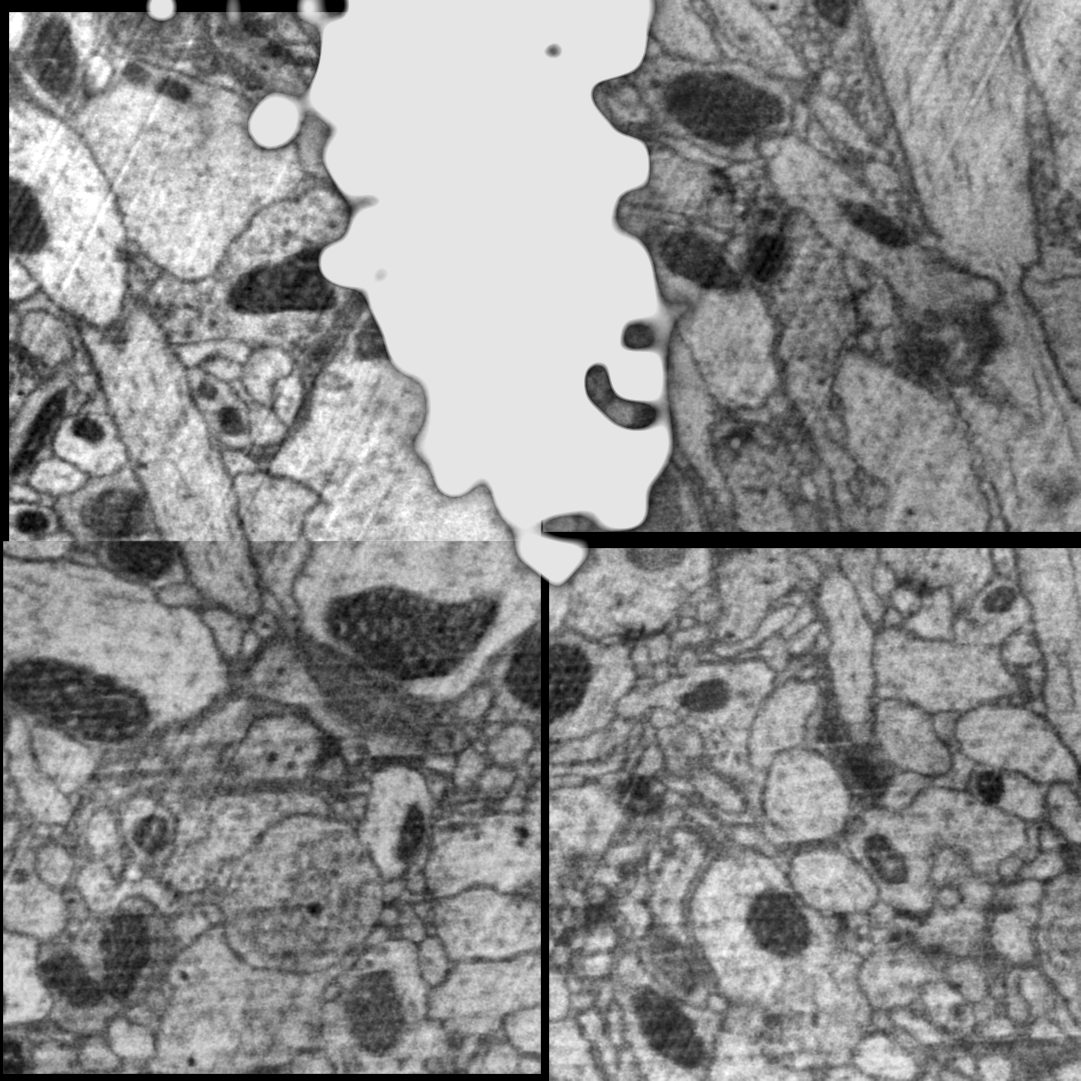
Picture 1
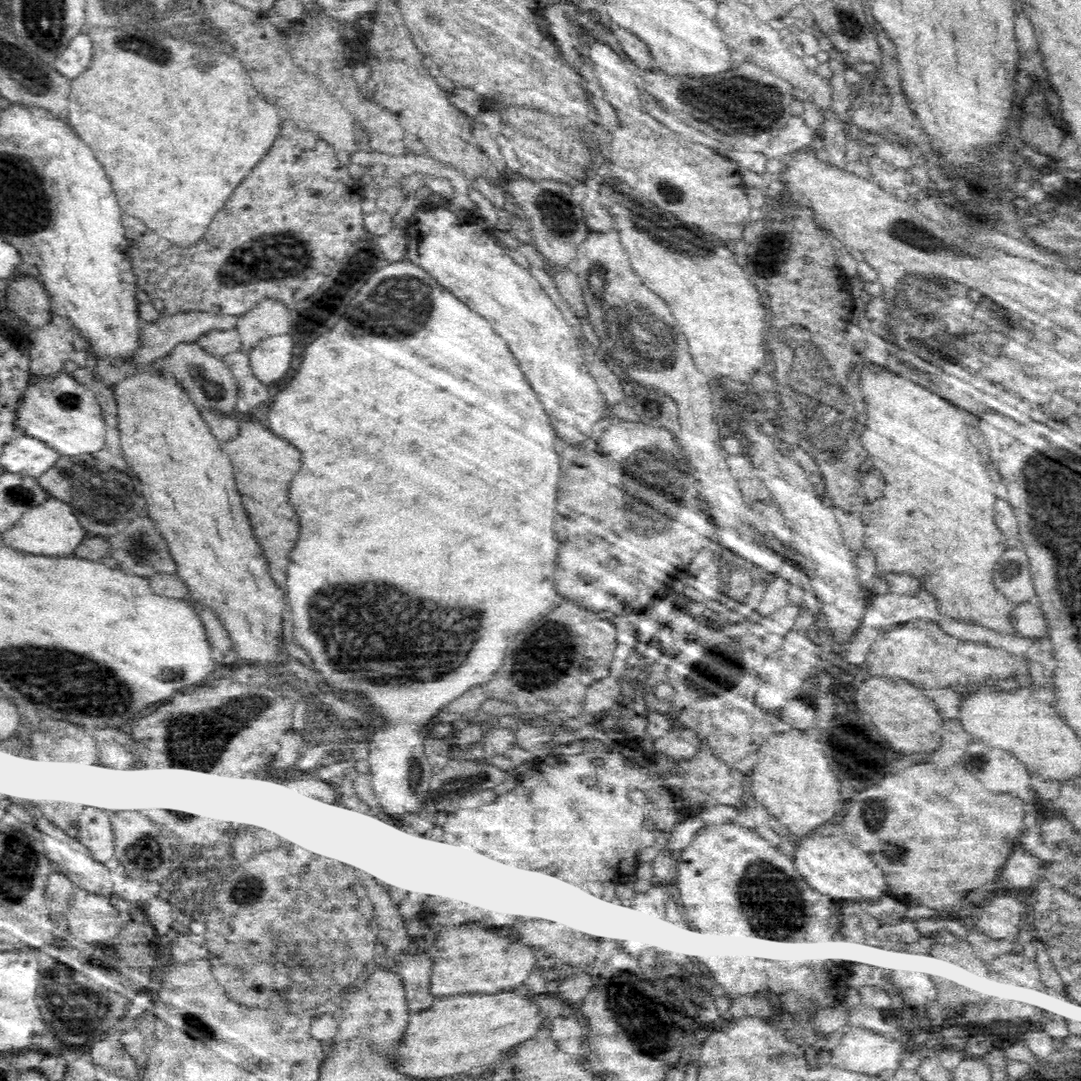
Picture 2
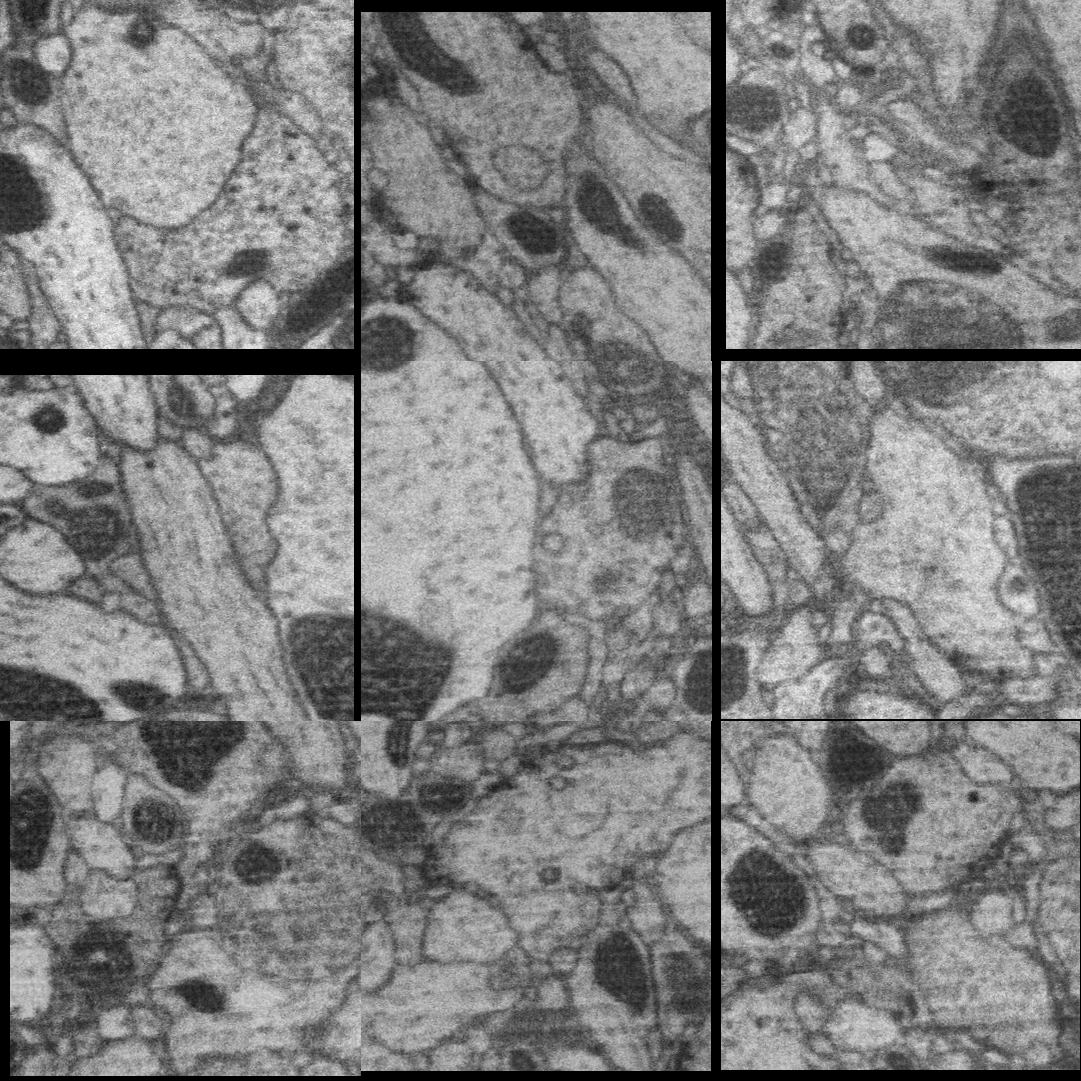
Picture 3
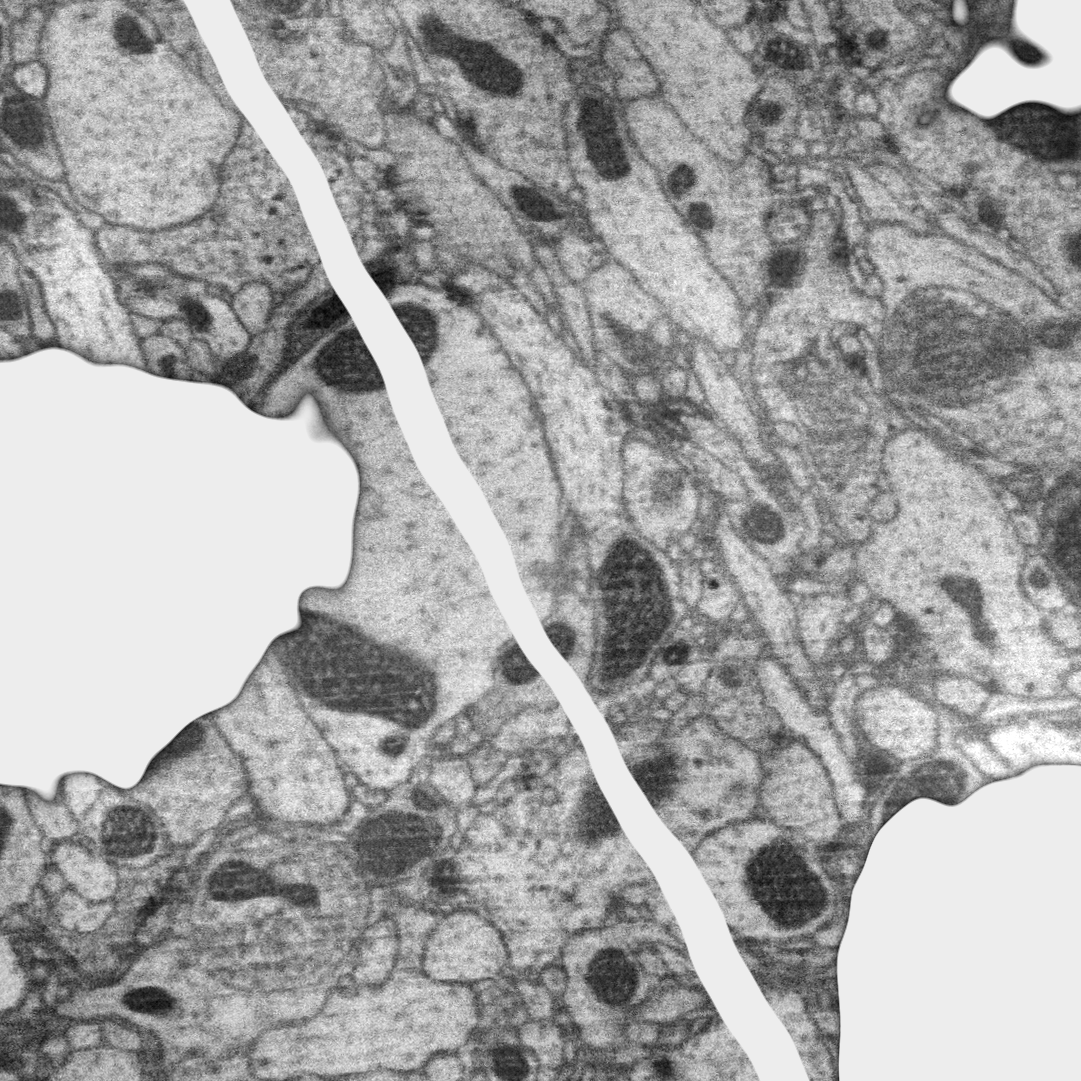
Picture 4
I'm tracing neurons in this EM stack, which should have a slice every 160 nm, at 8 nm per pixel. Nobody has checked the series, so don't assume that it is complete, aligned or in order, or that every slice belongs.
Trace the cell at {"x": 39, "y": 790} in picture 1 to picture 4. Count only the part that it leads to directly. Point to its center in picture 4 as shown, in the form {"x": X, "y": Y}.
{"x": 89, "y": 875}

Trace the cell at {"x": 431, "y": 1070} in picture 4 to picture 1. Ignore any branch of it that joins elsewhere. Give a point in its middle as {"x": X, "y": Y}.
{"x": 492, "y": 1063}

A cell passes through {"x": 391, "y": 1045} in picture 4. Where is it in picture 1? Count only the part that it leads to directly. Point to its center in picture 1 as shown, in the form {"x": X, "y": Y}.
{"x": 476, "y": 998}

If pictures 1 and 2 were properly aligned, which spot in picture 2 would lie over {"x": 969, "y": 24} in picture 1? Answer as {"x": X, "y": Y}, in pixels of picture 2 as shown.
{"x": 972, "y": 11}

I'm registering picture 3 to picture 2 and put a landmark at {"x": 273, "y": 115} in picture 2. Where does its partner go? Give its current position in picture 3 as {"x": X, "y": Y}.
{"x": 262, "y": 121}

